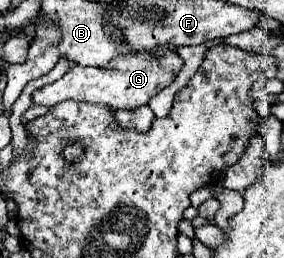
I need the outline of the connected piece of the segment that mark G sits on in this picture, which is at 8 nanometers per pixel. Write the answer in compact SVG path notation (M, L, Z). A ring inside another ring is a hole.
M139 52L139 54L129 54L129 56L119 56L111 66L99 70L99 68L83 68L83 66L73 66L69 68L59 80L45 84L43 88L37 88L33 92L33 104L41 106L55 106L63 100L75 100L75 102L93 102L93 104L107 104L115 110L119 108L137 108L147 104L159 90L167 88L179 74L183 66L183 60L179 58L177 52L159 54L159 58L151 58L149 52Z

